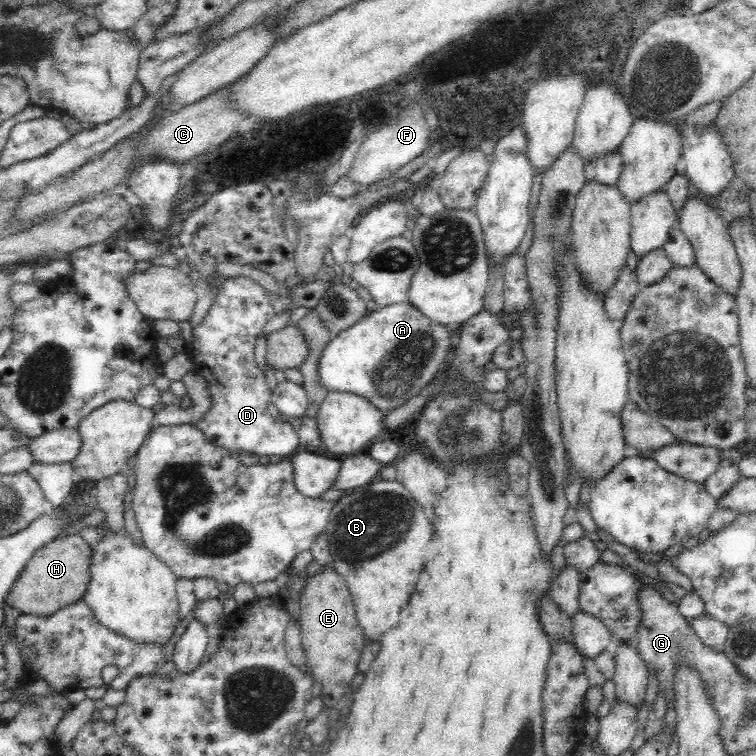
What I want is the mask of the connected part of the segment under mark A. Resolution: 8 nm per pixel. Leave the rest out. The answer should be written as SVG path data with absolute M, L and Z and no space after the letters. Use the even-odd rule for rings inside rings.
M410 303L389 304L331 337L318 357L317 375L329 391L351 392L387 412L417 395L436 372L442 373L454 345L451 330L428 320Z

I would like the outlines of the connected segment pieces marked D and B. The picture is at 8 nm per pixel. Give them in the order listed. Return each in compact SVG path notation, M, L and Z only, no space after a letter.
M245 276L226 277L226 282L220 284L214 295L214 300L204 318L192 327L192 340L187 344L192 370L200 374L206 381L209 396L209 407L197 421L191 425L199 430L203 437L219 446L226 452L249 452L258 456L269 456L281 459L293 455L298 448L299 438L296 429L282 420L281 413L274 406L273 390L268 385L266 374L254 358L254 346L257 345L259 334L262 334L266 323L277 313L270 303L267 291L255 280Z
M377 478L368 485L345 491L336 506L332 508L324 527L323 534L327 540L334 567L349 588L355 607L356 621L368 640L378 640L384 630L388 630L398 620L398 610L408 602L410 592L418 580L422 566L428 560L422 560L426 546L430 544L428 518L419 502L397 480Z

